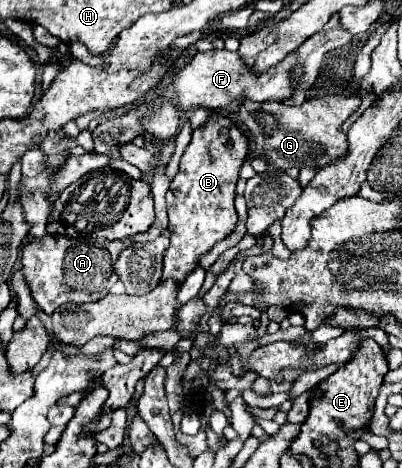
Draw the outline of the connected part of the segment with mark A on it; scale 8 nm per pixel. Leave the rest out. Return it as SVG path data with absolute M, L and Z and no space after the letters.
M56 235L26 243L26 247L22 249L22 271L36 305L50 315L64 303L90 303L106 297L110 287L118 281L114 265L124 247L126 241L108 241L90 235L76 239Z

